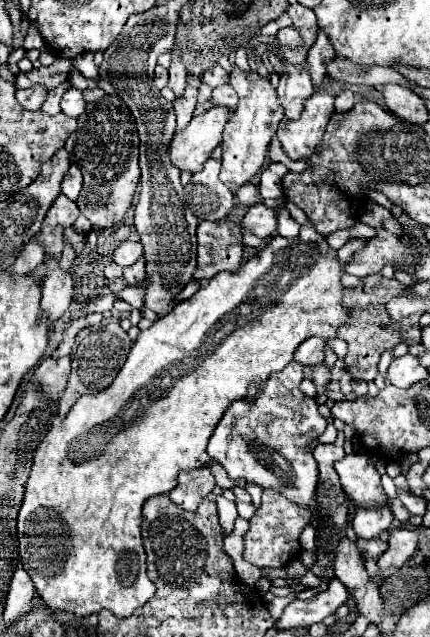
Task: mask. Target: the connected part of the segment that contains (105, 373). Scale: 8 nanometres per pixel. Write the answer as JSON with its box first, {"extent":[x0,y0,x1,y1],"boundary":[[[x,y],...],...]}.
{"extent":[60,322,132,418],"boundary":[[[100,322],[98,326],[92,326],[88,330],[82,330],[76,336],[76,348],[72,350],[72,372],[68,378],[68,386],[60,398],[60,418],[64,418],[74,402],[84,394],[94,394],[106,390],[106,386],[112,384],[116,374],[126,362],[126,356],[130,352],[132,340],[128,334],[120,328],[118,322]]]}

